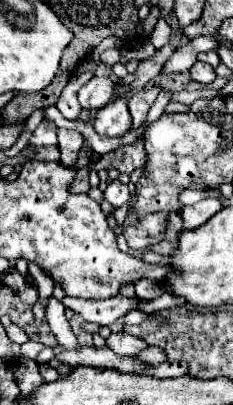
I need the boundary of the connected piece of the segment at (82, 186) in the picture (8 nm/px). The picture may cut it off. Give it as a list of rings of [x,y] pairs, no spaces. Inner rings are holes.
[[[88,168],[78,170],[76,172],[76,180],[72,182],[72,192],[88,192],[90,184],[88,184]]]

